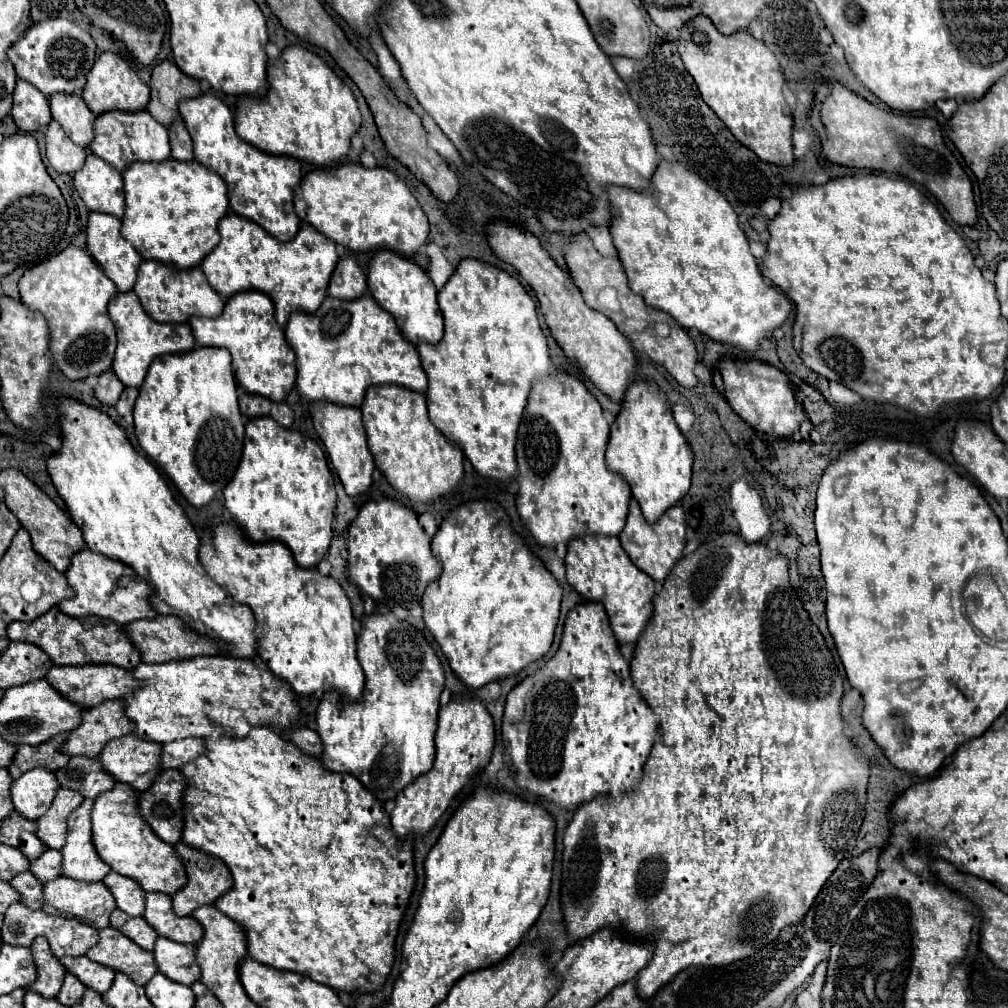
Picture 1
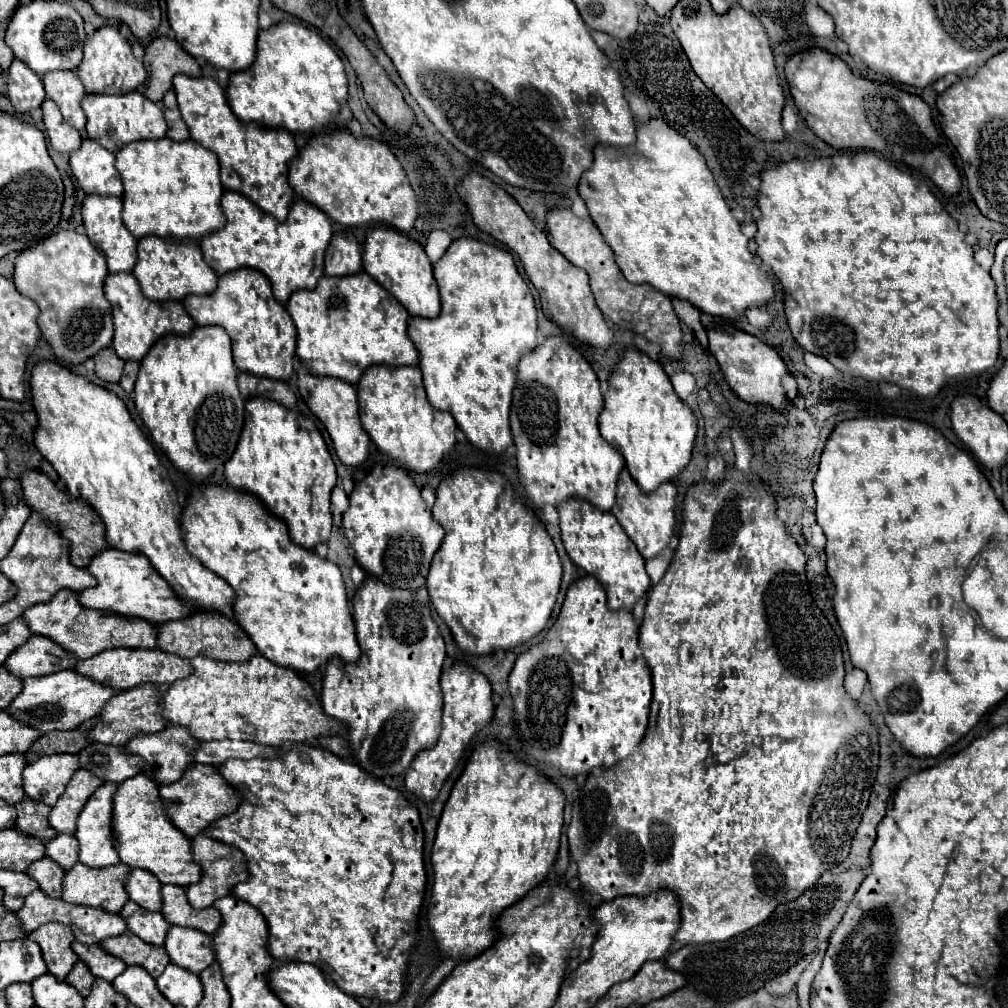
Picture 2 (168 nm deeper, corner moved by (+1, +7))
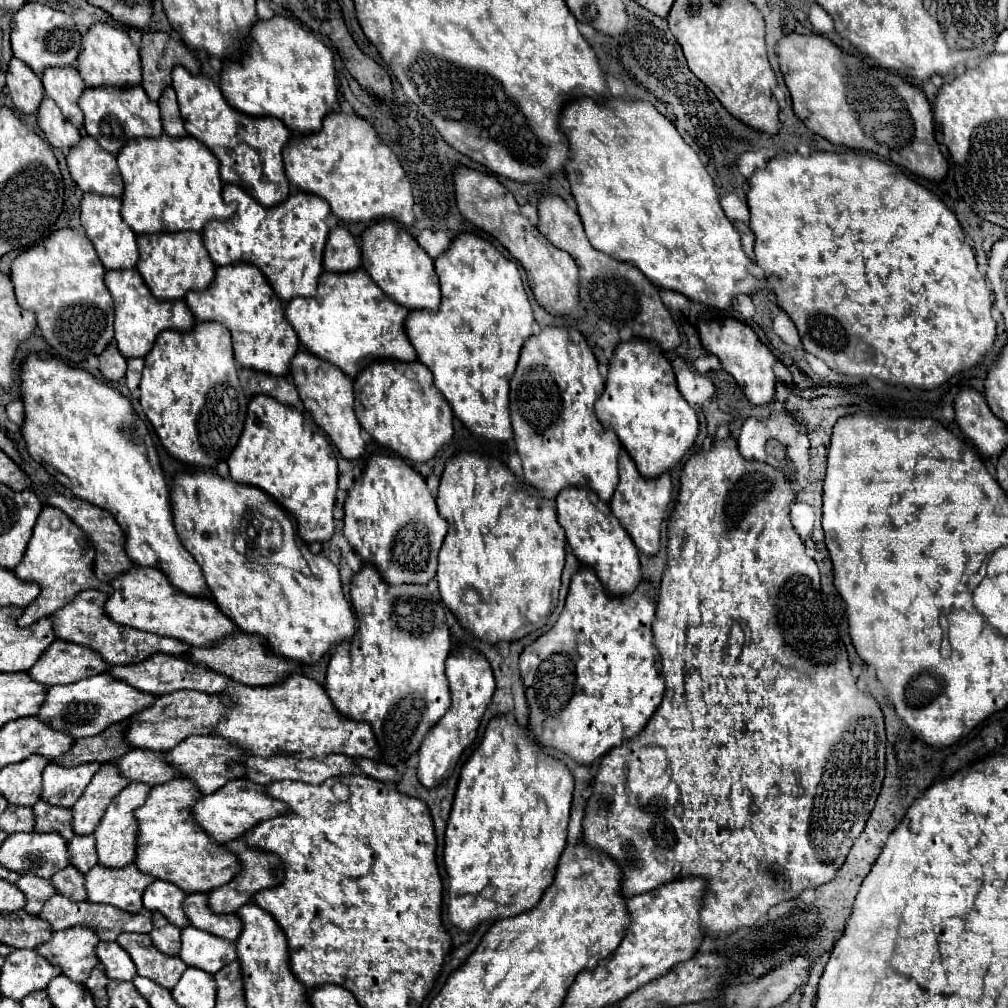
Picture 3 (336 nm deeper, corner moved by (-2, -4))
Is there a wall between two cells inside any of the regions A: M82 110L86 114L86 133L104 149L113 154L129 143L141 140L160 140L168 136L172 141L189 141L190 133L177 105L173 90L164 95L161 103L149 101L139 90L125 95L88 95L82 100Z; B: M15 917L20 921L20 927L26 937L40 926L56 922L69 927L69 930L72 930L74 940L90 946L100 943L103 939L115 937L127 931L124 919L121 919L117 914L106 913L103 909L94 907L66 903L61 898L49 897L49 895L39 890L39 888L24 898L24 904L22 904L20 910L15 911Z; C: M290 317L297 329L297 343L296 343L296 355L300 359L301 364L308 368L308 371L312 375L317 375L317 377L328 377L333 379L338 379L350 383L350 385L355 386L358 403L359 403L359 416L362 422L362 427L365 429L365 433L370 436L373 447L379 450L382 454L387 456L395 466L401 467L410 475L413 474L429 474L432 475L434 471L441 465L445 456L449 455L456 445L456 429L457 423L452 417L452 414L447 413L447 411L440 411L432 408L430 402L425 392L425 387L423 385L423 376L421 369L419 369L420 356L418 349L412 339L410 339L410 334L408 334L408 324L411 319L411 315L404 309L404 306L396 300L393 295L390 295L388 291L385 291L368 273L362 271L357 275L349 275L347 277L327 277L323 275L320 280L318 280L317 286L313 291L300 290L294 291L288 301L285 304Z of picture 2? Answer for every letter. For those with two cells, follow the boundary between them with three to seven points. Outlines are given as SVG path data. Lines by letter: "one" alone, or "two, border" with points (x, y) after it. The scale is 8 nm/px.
A: two, border (161, 103), (166, 122), (166, 135)
B: one
C: two, border (418, 366), (372, 365), (363, 372), (356, 386)

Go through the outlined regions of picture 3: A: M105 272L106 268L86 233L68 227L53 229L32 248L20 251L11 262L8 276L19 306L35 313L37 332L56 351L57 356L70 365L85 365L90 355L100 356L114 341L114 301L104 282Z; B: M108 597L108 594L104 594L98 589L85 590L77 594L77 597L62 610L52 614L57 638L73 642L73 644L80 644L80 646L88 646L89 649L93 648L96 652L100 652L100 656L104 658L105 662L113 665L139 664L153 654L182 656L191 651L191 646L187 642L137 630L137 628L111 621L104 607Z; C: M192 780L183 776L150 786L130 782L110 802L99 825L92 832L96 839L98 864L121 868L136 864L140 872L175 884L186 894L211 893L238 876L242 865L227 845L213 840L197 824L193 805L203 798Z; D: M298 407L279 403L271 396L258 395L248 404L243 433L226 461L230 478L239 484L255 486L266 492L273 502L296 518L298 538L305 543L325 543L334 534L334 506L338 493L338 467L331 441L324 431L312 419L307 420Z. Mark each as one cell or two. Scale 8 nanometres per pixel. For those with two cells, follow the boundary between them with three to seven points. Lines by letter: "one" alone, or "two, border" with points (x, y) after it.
A: one
B: one
C: two, border (153, 786), (143, 802), (134, 811), (136, 825), (134, 862)
D: one

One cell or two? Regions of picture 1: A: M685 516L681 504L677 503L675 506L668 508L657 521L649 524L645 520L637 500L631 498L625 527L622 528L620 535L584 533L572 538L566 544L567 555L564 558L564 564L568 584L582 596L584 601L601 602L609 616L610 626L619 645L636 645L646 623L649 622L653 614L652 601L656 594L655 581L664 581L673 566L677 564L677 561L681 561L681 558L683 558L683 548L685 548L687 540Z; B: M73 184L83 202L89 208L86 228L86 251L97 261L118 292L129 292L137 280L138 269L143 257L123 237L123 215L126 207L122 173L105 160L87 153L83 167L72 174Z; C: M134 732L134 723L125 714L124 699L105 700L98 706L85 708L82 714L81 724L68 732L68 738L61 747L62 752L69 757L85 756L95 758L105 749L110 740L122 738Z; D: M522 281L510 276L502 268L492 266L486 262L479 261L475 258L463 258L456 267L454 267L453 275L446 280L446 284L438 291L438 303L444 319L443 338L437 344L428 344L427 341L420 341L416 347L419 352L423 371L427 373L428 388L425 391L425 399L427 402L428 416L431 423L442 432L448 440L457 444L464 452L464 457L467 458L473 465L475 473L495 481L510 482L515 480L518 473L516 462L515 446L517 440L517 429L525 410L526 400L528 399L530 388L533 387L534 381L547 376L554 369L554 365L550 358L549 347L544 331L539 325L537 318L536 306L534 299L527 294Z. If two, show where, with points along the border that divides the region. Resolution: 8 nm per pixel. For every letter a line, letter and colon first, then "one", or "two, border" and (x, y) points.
A: two, border (618, 536), (620, 545), (628, 557), (642, 571), (655, 580)
B: two, border (89, 211), (104, 211), (122, 217)
C: one
D: one

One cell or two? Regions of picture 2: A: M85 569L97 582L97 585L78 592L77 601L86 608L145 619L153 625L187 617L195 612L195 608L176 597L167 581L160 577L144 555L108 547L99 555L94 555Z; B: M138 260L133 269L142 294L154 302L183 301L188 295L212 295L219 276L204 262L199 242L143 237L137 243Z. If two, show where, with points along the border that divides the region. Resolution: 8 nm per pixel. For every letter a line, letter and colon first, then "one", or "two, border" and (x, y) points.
A: one
B: one

